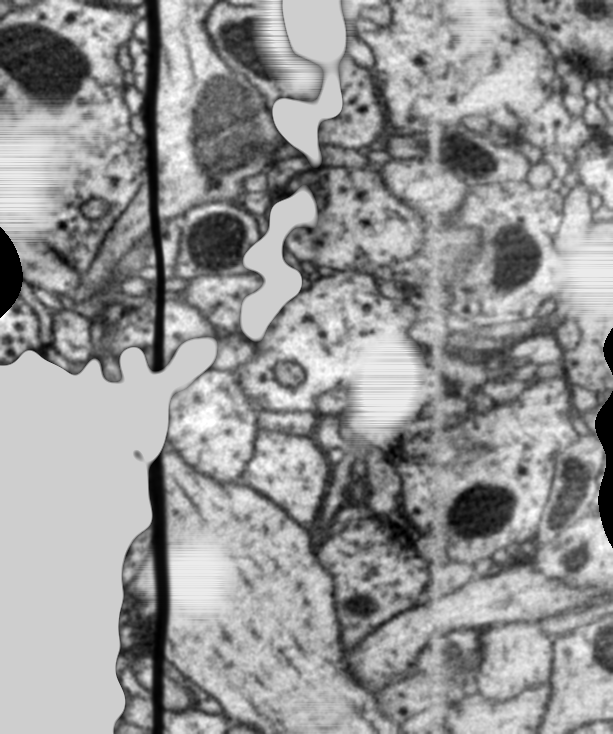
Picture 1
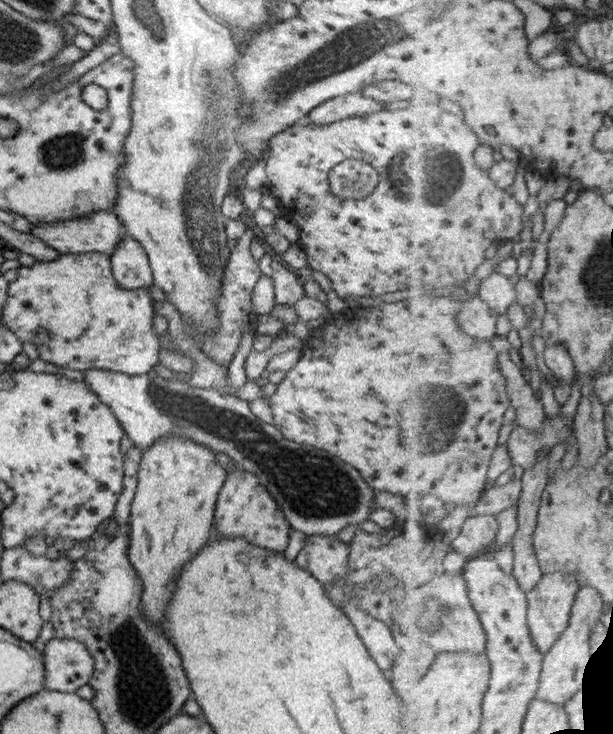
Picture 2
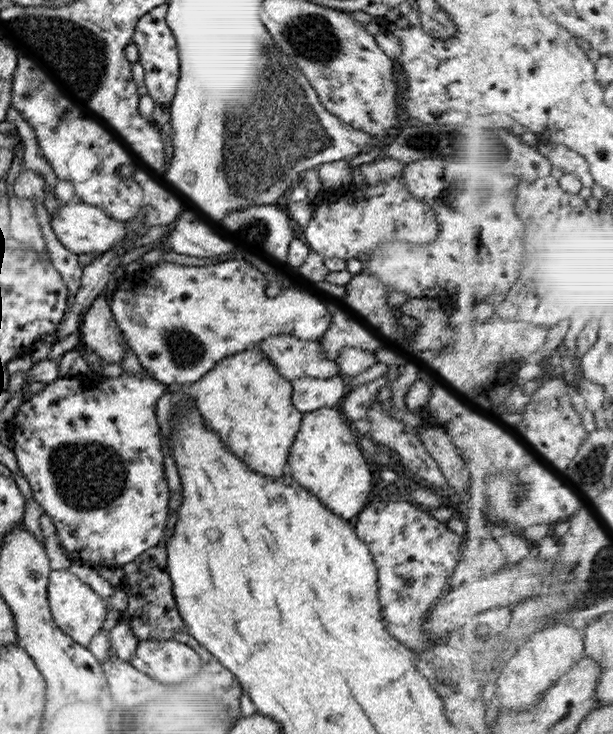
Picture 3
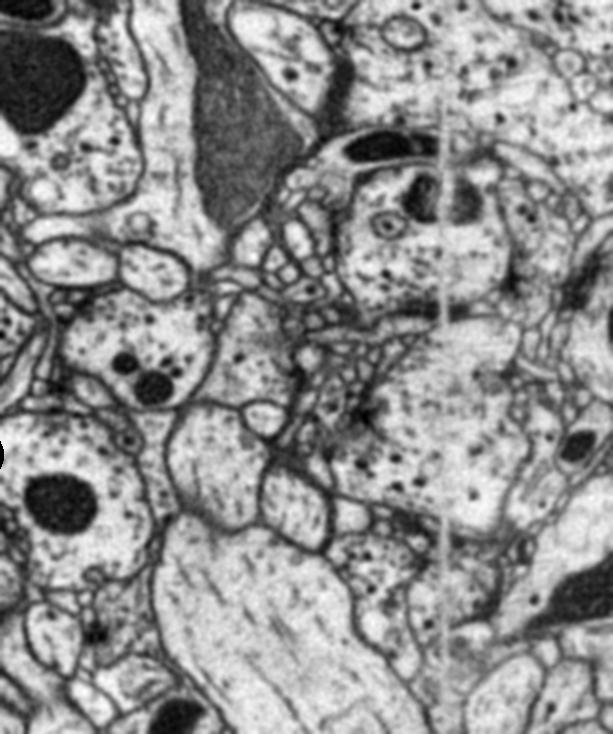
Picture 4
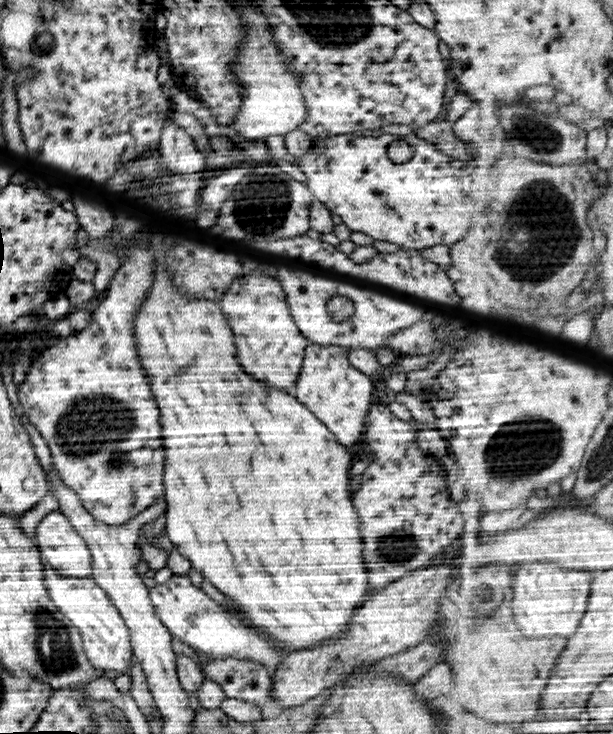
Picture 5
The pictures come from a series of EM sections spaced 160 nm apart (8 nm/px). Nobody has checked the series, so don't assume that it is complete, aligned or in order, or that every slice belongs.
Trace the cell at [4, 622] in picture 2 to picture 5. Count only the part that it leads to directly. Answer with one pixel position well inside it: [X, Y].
[64, 551]

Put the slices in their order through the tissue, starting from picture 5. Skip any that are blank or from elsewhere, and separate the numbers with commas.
5, 1, 3, 4, 2

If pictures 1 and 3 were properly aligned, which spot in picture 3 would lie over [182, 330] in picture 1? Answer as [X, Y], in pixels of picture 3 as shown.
[236, 298]

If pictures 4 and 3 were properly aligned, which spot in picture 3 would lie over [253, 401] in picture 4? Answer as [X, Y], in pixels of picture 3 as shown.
[289, 374]

